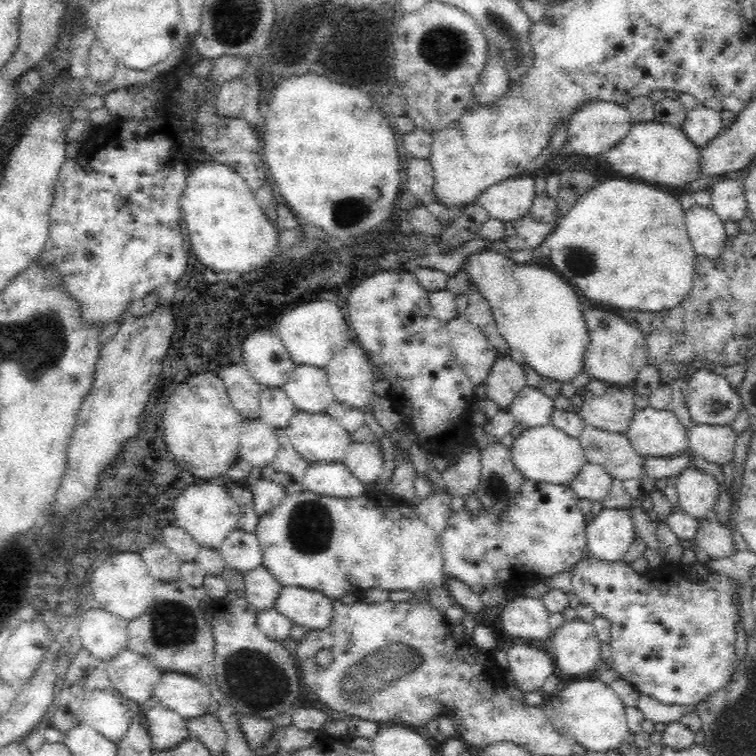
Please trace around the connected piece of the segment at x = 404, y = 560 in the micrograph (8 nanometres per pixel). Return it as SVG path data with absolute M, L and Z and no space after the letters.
M447 490L418 499L416 508L384 504L364 492L354 498L334 498L312 491L289 494L281 505L260 520L255 534L263 554L263 566L282 584L304 587L327 594L338 600L346 594L361 594L370 588L386 592L430 592L444 586L443 564L440 556L440 532L445 511L450 508L451 494Z

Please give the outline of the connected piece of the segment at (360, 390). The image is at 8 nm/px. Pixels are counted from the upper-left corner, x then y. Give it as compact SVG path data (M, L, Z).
M354 340L342 346L324 368L335 403L361 411L373 403L375 369Z

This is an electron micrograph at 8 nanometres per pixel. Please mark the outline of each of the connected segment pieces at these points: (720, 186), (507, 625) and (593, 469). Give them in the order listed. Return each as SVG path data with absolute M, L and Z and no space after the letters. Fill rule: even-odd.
M722 180L716 182L710 190L712 210L724 222L737 222L745 215L746 201L742 195L742 182L738 180Z
M519 596L518 599L509 602L509 605L501 612L502 630L504 634L514 636L518 642L548 642L553 635L552 628L548 624L548 610L541 600L532 597Z
M587 464L570 482L574 492L591 501L601 500L610 490L611 476L596 464Z

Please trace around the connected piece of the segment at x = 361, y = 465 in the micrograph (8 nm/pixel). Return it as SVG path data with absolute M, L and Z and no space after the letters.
M353 442L342 460L343 466L363 483L372 483L383 472L381 457L376 447L366 443Z

